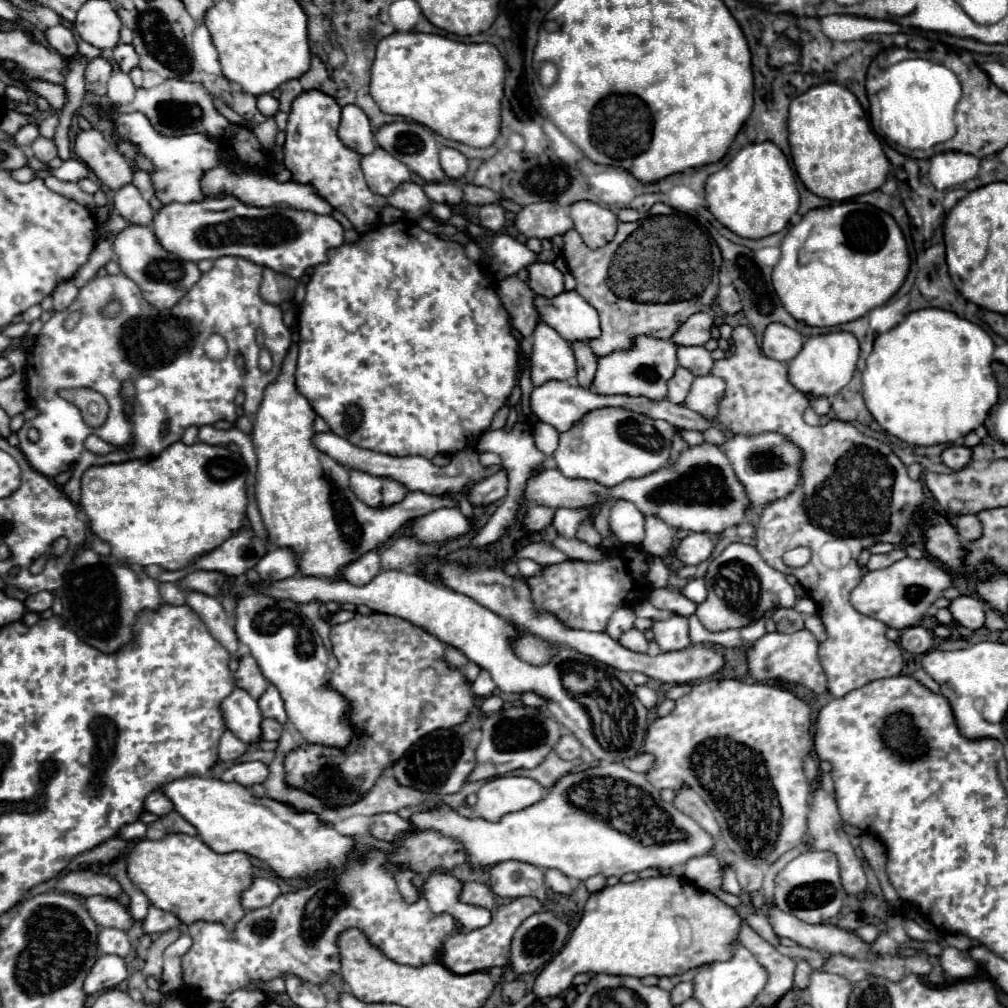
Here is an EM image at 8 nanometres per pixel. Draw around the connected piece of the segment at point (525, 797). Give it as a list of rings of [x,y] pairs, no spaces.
[[[498,776],[488,780],[478,790],[478,802],[474,806],[474,816],[488,822],[498,822],[508,812],[524,810],[538,800],[542,800],[544,788],[532,778],[524,776]]]

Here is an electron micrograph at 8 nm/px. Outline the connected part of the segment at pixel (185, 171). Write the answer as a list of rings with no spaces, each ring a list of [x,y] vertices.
[[[132,112],[132,114],[122,114],[116,116],[116,130],[128,138],[130,142],[134,142],[138,146],[138,150],[152,160],[154,164],[154,172],[152,182],[154,182],[154,192],[160,198],[162,204],[170,204],[170,202],[200,202],[204,200],[204,194],[200,190],[200,178],[206,170],[222,164],[218,152],[222,150],[222,146],[214,140],[210,140],[206,134],[184,134],[184,136],[162,136],[158,134],[150,120],[140,114],[140,112]]]

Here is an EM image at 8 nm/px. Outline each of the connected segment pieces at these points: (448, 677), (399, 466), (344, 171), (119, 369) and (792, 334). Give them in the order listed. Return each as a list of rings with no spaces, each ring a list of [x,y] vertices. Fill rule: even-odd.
[[[358,614],[344,622],[336,624],[330,630],[330,642],[332,642],[332,654],[338,660],[338,666],[332,670],[332,676],[328,680],[328,688],[336,690],[348,700],[348,722],[354,730],[352,740],[344,748],[332,748],[332,746],[320,746],[320,744],[302,744],[294,750],[290,750],[284,756],[284,772],[286,772],[286,784],[290,788],[300,788],[312,796],[318,796],[326,802],[328,808],[344,808],[360,800],[366,792],[370,792],[376,784],[376,780],[382,776],[382,772],[392,766],[404,752],[422,736],[440,730],[440,728],[452,728],[462,724],[470,708],[474,706],[474,694],[470,690],[470,682],[466,680],[464,672],[460,668],[452,668],[444,660],[444,648],[446,644],[426,632],[420,626],[414,626],[412,622],[390,616],[390,614]],[[440,660],[440,670],[428,670]]]
[[[316,434],[314,436],[314,444],[326,452],[328,456],[332,456],[334,460],[338,460],[340,464],[346,464],[350,468],[356,468],[356,470],[364,470],[368,474],[374,474],[374,476],[390,476],[398,482],[402,482],[408,490],[412,492],[424,492],[424,494],[430,494],[430,496],[446,496],[446,494],[462,494],[466,490],[470,490],[476,482],[496,474],[500,470],[500,466],[488,466],[484,468],[478,460],[478,452],[476,450],[460,450],[452,456],[450,464],[448,466],[434,466],[428,458],[424,456],[406,456],[406,458],[396,458],[396,456],[388,456],[388,454],[382,454],[382,452],[372,452],[372,450],[366,450],[366,448],[356,448],[354,444],[350,444],[348,440],[344,440],[342,436],[336,436],[336,434]]]
[[[302,92],[290,110],[286,126],[286,142],[282,146],[282,164],[292,172],[292,180],[298,184],[310,184],[314,192],[324,198],[332,208],[340,210],[354,228],[364,234],[374,228],[380,214],[380,202],[370,192],[364,174],[360,170],[360,154],[346,148],[338,138],[340,106],[324,92]]]
[[[220,256],[212,262],[212,268],[204,272],[202,278],[192,286],[190,298],[184,296],[170,310],[158,310],[150,306],[142,298],[138,286],[124,274],[92,278],[84,288],[80,288],[76,302],[72,302],[68,310],[52,314],[52,318],[42,326],[34,348],[28,352],[28,396],[30,402],[40,410],[40,416],[30,420],[30,426],[38,428],[40,432],[38,442],[30,442],[26,438],[28,422],[22,430],[16,432],[20,450],[24,452],[28,462],[48,478],[54,478],[56,474],[70,470],[70,464],[76,464],[72,468],[70,480],[64,484],[64,492],[72,502],[78,504],[80,478],[84,470],[100,464],[158,456],[164,448],[178,442],[188,426],[204,426],[218,420],[236,422],[234,396],[238,390],[250,388],[250,384],[254,384],[256,412],[264,388],[280,374],[280,364],[292,342],[290,328],[286,328],[282,318],[282,308],[264,302],[258,294],[262,270],[264,268],[260,264],[254,264],[240,256]],[[112,298],[122,302],[122,312],[116,318],[106,318],[102,316],[102,308]],[[70,312],[80,314],[74,330],[64,328],[64,320]],[[202,318],[204,336],[200,332]],[[258,328],[262,328],[266,334],[264,346],[258,346],[254,338]],[[210,334],[220,334],[228,342],[230,356],[222,362],[210,360],[208,364],[208,358],[204,356],[202,346]],[[262,348],[266,348],[272,356],[270,372],[262,372],[258,368]],[[238,352],[242,352],[246,358],[246,370],[238,368],[234,362],[234,354]],[[124,380],[132,380],[136,384],[134,418],[130,422],[124,416],[120,400],[120,384]],[[80,386],[88,386],[100,392],[110,404],[108,420],[100,428],[86,426],[82,422],[80,410],[58,394],[58,390]],[[162,426],[166,426],[164,436]],[[90,434],[100,436],[110,446],[116,446],[116,450],[104,456],[88,452],[84,448],[84,440]]]
[[[774,322],[764,330],[762,352],[768,358],[780,360],[780,362],[790,362],[800,352],[802,346],[804,346],[802,336],[784,324]]]

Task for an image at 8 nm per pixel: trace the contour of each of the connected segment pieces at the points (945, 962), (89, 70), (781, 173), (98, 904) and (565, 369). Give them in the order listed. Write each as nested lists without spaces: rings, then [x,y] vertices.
[[[944,946],[942,954],[940,954],[940,964],[942,964],[944,972],[948,974],[948,978],[952,978],[952,980],[968,980],[972,976],[982,974],[980,966],[968,956],[968,952],[962,952],[962,950],[950,948],[950,946]]]
[[[104,56],[88,60],[88,66],[86,66],[86,90],[104,96],[110,74],[112,74],[112,64]]]
[[[774,142],[748,144],[722,170],[718,170],[706,180],[706,202],[714,218],[734,234],[742,238],[764,238],[786,228],[786,224],[790,222],[790,216],[798,210],[798,188],[796,188],[794,172],[788,164],[788,158],[782,154],[782,150]]]
[[[88,896],[82,900],[84,908],[88,908],[88,914],[92,920],[96,920],[98,926],[114,926],[120,930],[128,930],[134,922],[130,918],[130,912],[106,896]]]
[[[538,322],[534,328],[530,364],[534,386],[576,376],[576,358],[570,344],[544,322]]]

